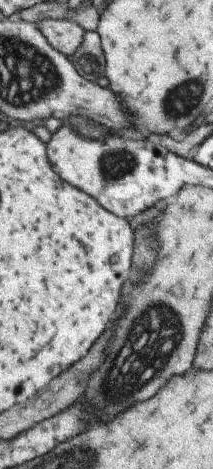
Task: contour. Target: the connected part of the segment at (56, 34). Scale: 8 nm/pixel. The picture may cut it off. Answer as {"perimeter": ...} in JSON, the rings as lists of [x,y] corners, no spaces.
{"perimeter":[[[42,18],[34,22],[34,26],[37,26],[44,39],[54,50],[67,58],[76,52],[76,48],[82,42],[82,34],[85,32],[74,22],[50,18]]]}

